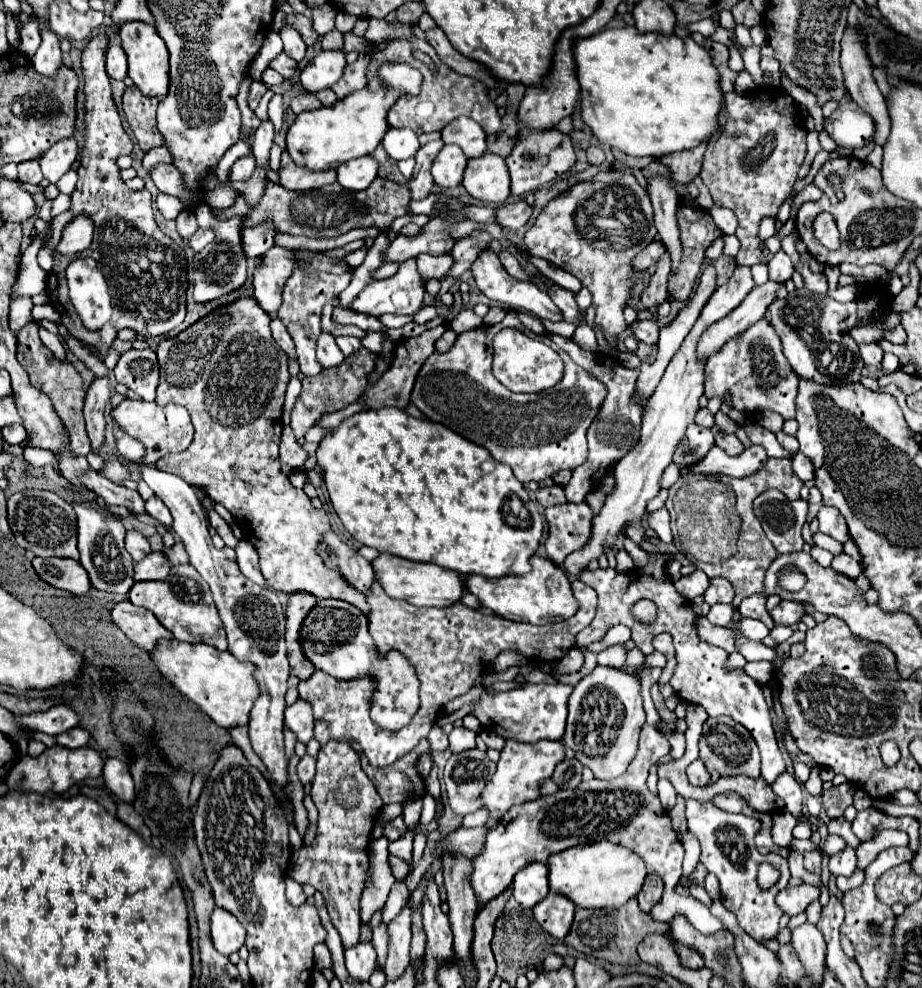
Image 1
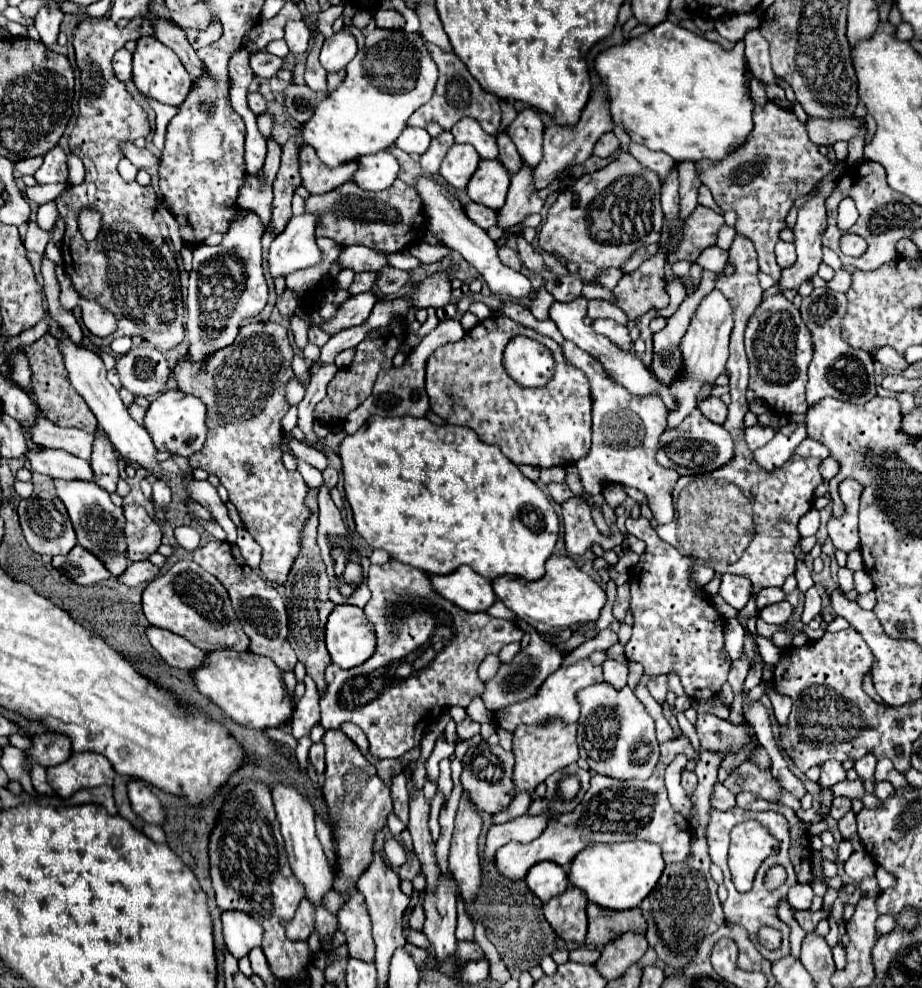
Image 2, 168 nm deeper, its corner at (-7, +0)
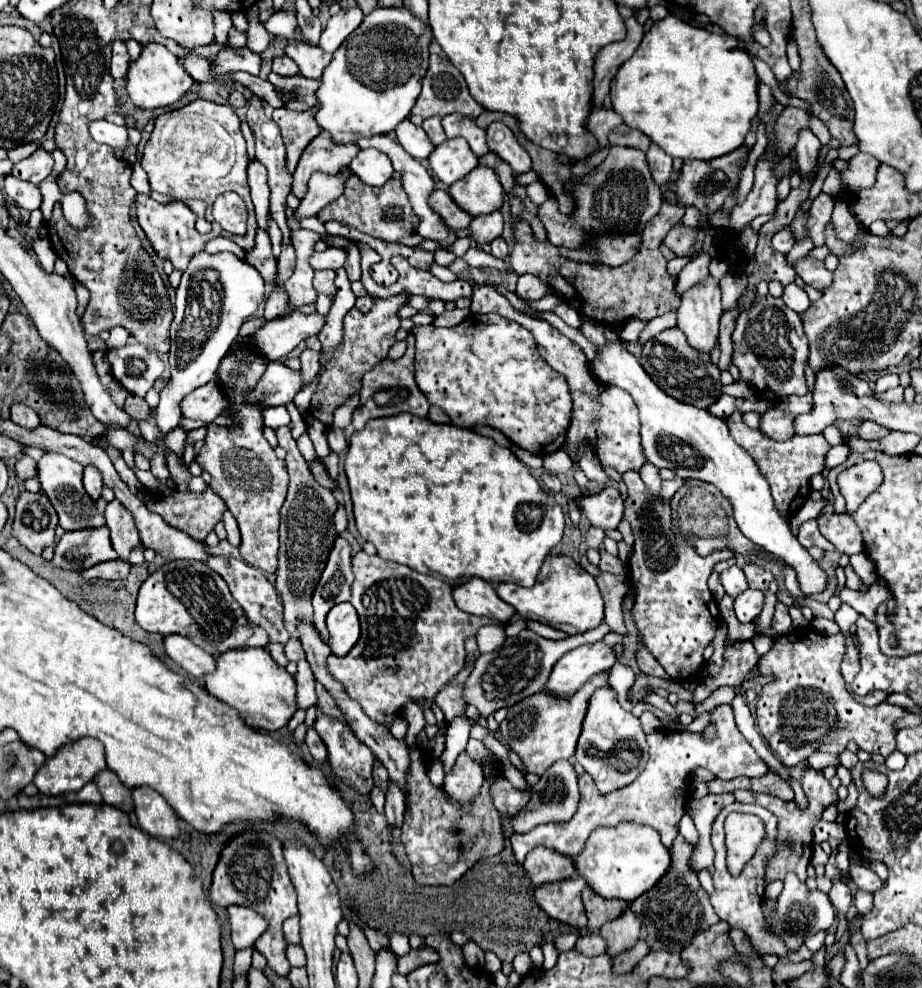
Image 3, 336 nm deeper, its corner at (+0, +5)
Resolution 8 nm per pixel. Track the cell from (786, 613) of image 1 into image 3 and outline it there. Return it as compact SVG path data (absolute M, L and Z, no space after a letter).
M746 589L734 599L734 611L740 623L750 623L756 615L760 615L764 607L764 591Z

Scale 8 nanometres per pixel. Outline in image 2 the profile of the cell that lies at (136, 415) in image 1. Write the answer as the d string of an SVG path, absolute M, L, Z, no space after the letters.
M173 388L163 392L151 402L145 414L145 428L153 436L157 450L169 450L175 452L177 456L187 458L203 448L203 442L207 438L205 418L207 418L207 406L203 404L203 400L199 400L193 394L185 394L179 388Z

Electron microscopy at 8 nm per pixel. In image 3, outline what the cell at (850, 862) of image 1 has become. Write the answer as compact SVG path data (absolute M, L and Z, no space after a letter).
M856 855L850 859L848 873L850 873L852 881L858 885L858 889L864 889L868 893L874 893L874 891L878 891L882 887L882 881L878 879L878 875L874 871L870 871L864 865L864 861L860 857L856 857Z

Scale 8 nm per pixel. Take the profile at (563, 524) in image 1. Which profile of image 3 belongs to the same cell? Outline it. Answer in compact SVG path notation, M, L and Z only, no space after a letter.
M604 487L598 495L580 497L578 507L586 515L592 527L600 527L602 531L612 531L618 529L624 511L624 501L616 487Z

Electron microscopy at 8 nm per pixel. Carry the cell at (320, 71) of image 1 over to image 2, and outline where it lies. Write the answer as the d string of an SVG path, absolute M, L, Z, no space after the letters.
M375 28L365 36L365 50L359 52L357 52L357 40L349 30L335 32L331 38L325 40L321 48L321 64L327 72L343 70L349 64L345 68L347 74L343 82L337 86L335 92L331 92L323 102L319 102L311 120L303 126L303 138L307 138L309 146L315 146L321 162L327 166L353 162L363 154L389 148L399 138L401 130L407 126L409 116L433 96L435 82L439 76L437 64L433 62L423 36L419 32L405 32L403 28L391 28L391 30Z

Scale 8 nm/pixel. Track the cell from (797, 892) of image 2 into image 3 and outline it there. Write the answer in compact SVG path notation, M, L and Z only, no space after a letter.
M788 873L788 877L784 879L784 889L778 897L778 913L776 913L776 921L766 919L766 923L780 933L780 937L786 941L788 949L798 949L804 943L804 937L808 937L808 933L818 933L818 931L826 931L836 919L836 913L832 913L832 905L826 893L822 891L810 891L806 887L806 883L802 883L794 873Z

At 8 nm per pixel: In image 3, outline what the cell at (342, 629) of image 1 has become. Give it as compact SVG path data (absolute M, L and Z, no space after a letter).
M350 603L334 605L326 617L326 629L330 633L330 651L338 657L348 655L360 637L360 621L356 609Z

